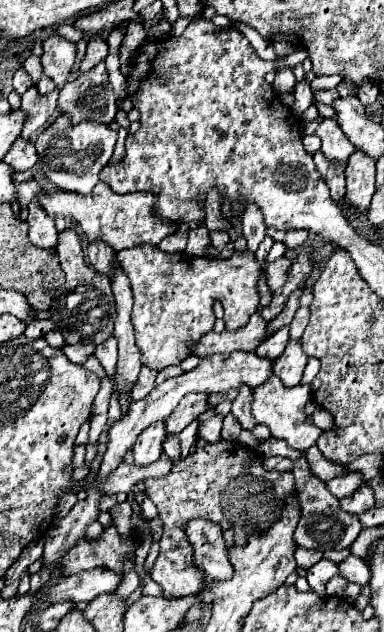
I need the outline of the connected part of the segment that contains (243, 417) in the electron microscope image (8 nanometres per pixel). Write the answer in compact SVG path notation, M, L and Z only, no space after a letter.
M248 388L238 390L238 398L236 398L234 404L232 404L232 414L234 414L236 420L242 424L244 430L254 430L256 424L258 424L258 422L252 418L252 414L250 414L250 398L248 398L250 392L252 392L252 390L248 390Z

